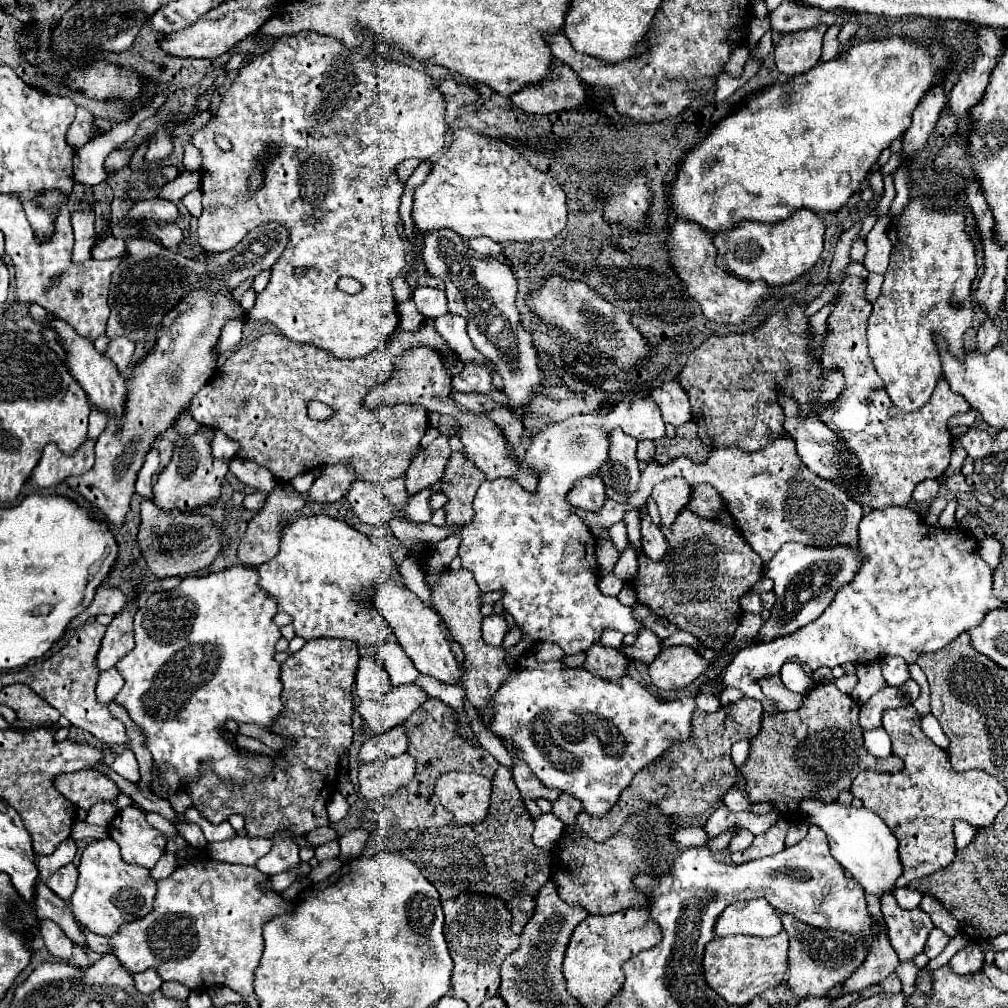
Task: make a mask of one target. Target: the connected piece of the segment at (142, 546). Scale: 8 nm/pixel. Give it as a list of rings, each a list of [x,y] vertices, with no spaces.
[[[142,498],[142,524],[136,538],[136,548],[146,552],[146,572],[162,580],[166,576],[188,576],[214,562],[224,538],[208,516],[200,514],[166,514],[150,498]]]

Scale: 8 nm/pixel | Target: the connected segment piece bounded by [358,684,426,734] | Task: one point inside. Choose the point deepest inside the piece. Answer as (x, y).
(379, 717)

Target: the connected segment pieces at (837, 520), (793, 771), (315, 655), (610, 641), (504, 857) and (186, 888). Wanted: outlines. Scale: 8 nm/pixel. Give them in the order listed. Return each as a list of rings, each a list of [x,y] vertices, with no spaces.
[[[792,438],[774,440],[770,446],[758,452],[742,452],[738,448],[716,448],[710,452],[710,458],[702,464],[694,464],[690,458],[676,458],[668,464],[658,464],[656,460],[648,462],[648,468],[642,472],[642,480],[628,504],[618,504],[606,500],[598,514],[586,512],[584,518],[592,534],[600,534],[602,528],[612,526],[622,520],[622,514],[630,506],[644,506],[652,494],[652,488],[668,478],[682,476],[692,486],[704,482],[714,486],[724,498],[726,510],[736,520],[738,530],[744,540],[754,548],[754,552],[764,560],[764,564],[774,558],[774,548],[780,548],[786,542],[800,542],[816,548],[832,546],[858,546],[858,522],[862,518],[862,508],[844,490],[818,478],[808,466],[798,458]]]
[[[816,684],[810,694],[804,698],[802,706],[794,712],[782,714],[764,714],[760,732],[750,740],[750,758],[742,768],[742,776],[746,780],[746,794],[750,802],[770,802],[776,812],[788,822],[800,822],[804,816],[800,814],[802,800],[820,800],[832,802],[840,792],[850,790],[850,784],[858,772],[874,770],[874,772],[898,772],[902,770],[902,760],[898,756],[874,758],[866,752],[862,742],[862,730],[858,726],[858,702],[854,702],[848,694],[842,694],[832,684]]]
[[[318,638],[314,642],[306,642],[300,652],[290,654],[282,664],[282,698],[286,710],[282,710],[282,718],[278,720],[276,734],[296,738],[296,744],[282,752],[282,760],[276,762],[278,770],[274,770],[274,778],[266,778],[266,782],[250,782],[250,786],[242,786],[242,790],[230,790],[230,786],[222,786],[214,774],[206,774],[202,782],[194,782],[190,786],[192,804],[200,810],[200,814],[212,824],[220,824],[228,820],[234,812],[240,812],[246,818],[246,832],[250,838],[272,838],[276,832],[290,832],[292,836],[306,836],[310,830],[320,826],[330,826],[326,804],[336,792],[338,774],[340,774],[340,756],[350,750],[352,744],[352,684],[356,676],[360,654],[354,642],[338,640],[338,638]]]
[[[606,630],[606,634],[602,634],[600,638],[600,644],[602,646],[608,646],[608,648],[620,648],[622,646],[622,638],[624,634],[622,632],[616,632],[616,630]]]
[[[498,766],[492,780],[490,814],[478,826],[442,826],[430,830],[402,830],[398,826],[386,828],[386,840],[380,840],[382,852],[402,854],[414,862],[440,894],[440,900],[458,894],[474,892],[502,900],[512,912],[512,932],[522,934],[526,922],[534,914],[536,894],[550,878],[550,850],[538,848],[532,842],[534,820],[514,786],[512,774],[506,766]]]
[[[202,858],[158,882],[154,908],[148,916],[122,924],[110,938],[94,934],[86,926],[80,926],[80,930],[92,952],[104,954],[112,946],[122,966],[132,974],[154,968],[164,982],[180,982],[190,990],[228,986],[248,998],[252,994],[254,970],[262,956],[264,924],[296,910],[294,904],[288,906],[274,890],[264,890],[266,884],[268,876],[254,870],[254,866]]]

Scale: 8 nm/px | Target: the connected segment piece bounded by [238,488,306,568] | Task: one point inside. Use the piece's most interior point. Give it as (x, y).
(260, 543)

